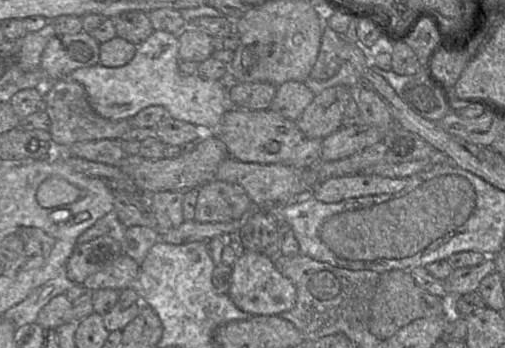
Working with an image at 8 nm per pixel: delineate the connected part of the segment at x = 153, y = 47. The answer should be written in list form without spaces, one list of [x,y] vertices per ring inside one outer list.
[[[154,30],[146,41],[137,46],[135,56],[126,65],[106,67],[98,63],[94,66],[76,69],[68,75],[68,78],[85,87],[89,104],[97,114],[104,118],[110,120],[131,119],[141,110],[159,105],[165,108],[169,117],[191,123],[203,131],[213,131],[220,126],[224,114],[234,108],[229,91],[223,87],[219,80],[205,80],[198,74],[181,74],[179,71],[179,46],[176,35]]]

